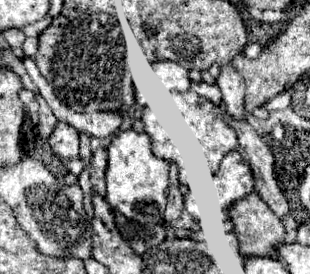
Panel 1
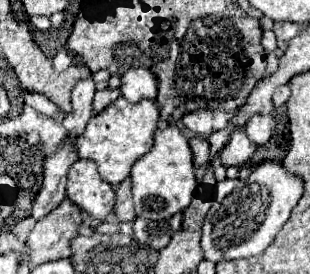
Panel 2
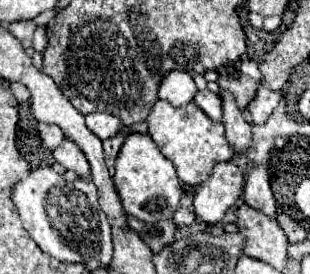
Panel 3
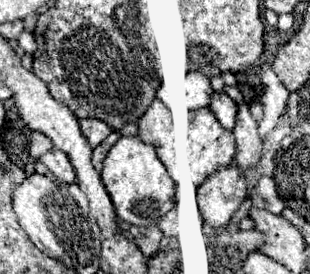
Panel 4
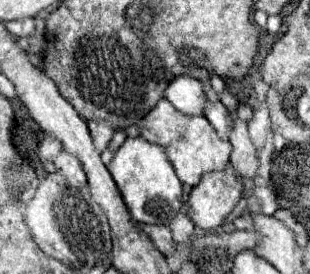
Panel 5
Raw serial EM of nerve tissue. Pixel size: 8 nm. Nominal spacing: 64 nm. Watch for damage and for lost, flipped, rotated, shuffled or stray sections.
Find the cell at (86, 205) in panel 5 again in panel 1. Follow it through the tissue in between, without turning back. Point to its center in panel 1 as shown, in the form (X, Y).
(59, 227)

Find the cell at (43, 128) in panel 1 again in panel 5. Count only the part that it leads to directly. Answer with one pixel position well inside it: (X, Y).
(50, 151)

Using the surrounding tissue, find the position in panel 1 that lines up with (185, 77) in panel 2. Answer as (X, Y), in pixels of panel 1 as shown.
(113, 83)

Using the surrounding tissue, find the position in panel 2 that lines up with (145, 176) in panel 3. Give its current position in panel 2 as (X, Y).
(164, 176)

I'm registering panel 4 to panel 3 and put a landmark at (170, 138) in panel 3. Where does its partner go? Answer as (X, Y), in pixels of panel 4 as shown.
(165, 139)

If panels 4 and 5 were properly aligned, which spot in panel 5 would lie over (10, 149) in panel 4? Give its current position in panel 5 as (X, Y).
(22, 148)

